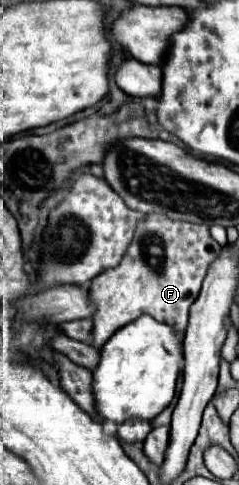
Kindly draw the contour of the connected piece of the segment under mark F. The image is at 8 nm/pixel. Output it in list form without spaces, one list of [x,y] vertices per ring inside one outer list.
[[[148,213],[146,221],[136,229],[122,263],[100,273],[90,283],[90,303],[96,309],[92,315],[94,327],[90,345],[100,349],[114,335],[114,331],[138,319],[142,313],[170,325],[182,341],[190,317],[190,305],[200,293],[208,265],[220,253],[222,245],[210,237],[206,225],[172,221],[166,215]]]

